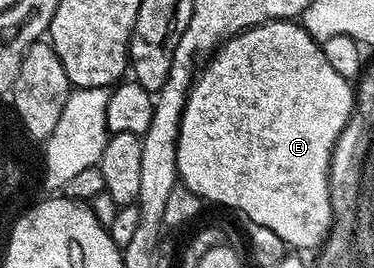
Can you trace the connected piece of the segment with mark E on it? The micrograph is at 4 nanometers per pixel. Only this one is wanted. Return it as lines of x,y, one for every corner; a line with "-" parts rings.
277,20
266,22
263,26
253,26
242,34
224,43
216,51
214,57
199,71
198,77
188,92
188,103
182,116
180,135
178,136
178,168
179,181
193,190
199,198
209,203
217,202
220,206
229,206
232,210
241,210
249,219
251,225
268,228
283,240
288,248
297,251
315,251
328,236
332,226
332,209
330,208
330,192
328,191
328,169
332,159
332,149
340,139
341,132
351,120
354,113
354,86
351,81
338,72
326,61
323,45
317,39
311,38
303,25
292,20

